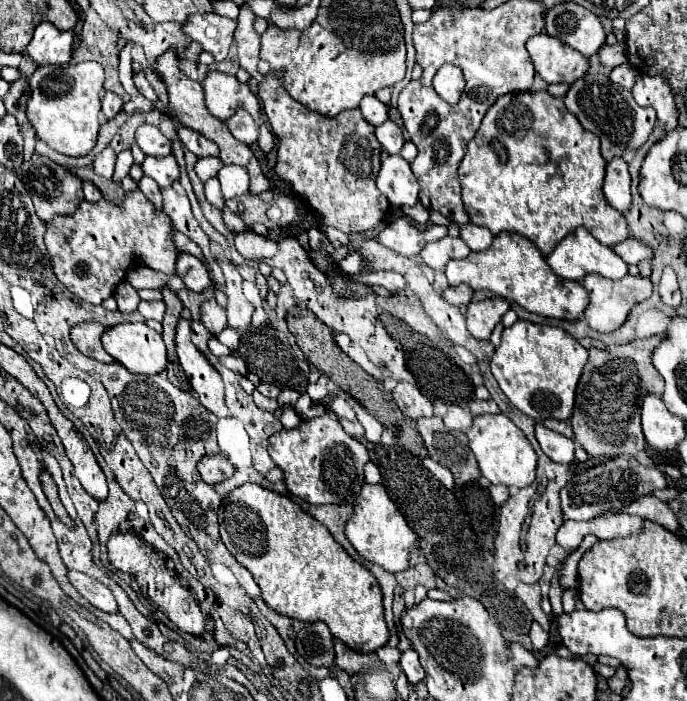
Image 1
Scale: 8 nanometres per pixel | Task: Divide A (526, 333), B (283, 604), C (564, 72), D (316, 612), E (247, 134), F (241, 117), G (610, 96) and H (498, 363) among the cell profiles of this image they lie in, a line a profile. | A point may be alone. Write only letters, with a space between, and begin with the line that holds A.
A H
B D
C
E F
G

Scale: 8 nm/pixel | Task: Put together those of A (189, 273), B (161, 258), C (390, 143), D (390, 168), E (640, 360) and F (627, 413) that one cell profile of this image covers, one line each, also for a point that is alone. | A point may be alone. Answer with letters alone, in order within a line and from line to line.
A
B
C
D
E F

